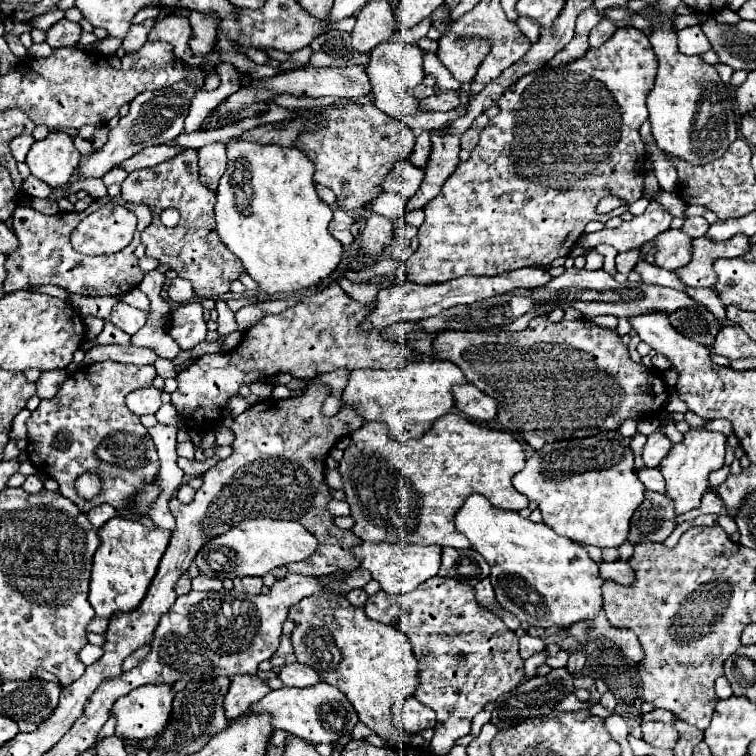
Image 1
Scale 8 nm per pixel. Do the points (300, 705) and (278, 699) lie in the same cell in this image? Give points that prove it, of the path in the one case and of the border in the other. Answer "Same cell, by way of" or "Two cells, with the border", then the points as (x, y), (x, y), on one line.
Same cell, by way of (300, 701)

